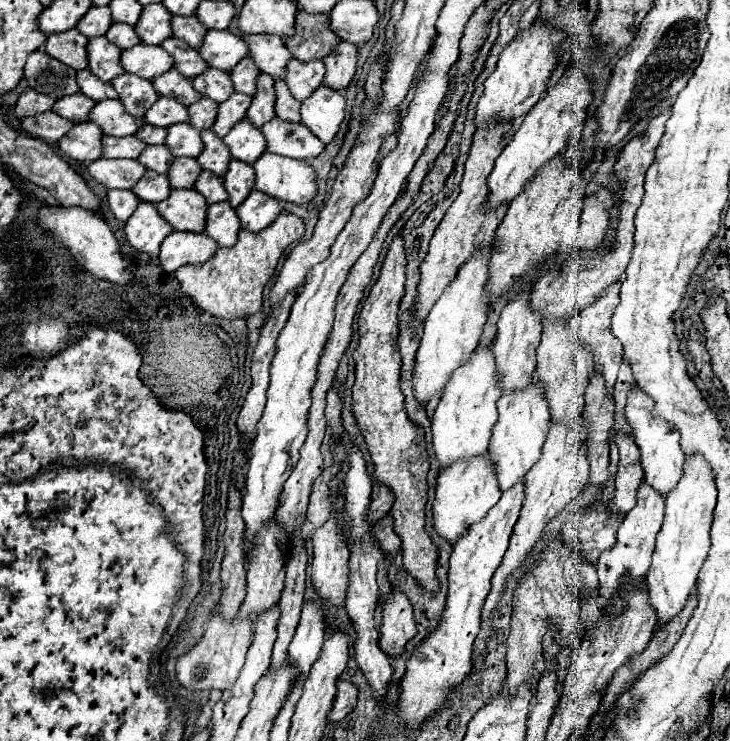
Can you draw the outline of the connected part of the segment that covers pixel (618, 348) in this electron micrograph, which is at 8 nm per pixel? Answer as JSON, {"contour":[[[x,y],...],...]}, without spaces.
{"contour":[[[616,281],[614,285],[610,285],[608,289],[604,289],[604,291],[596,297],[596,301],[582,311],[582,315],[580,315],[580,317],[582,317],[582,319],[580,319],[580,327],[578,327],[578,331],[576,331],[578,337],[588,345],[588,351],[590,351],[592,357],[594,357],[594,371],[598,371],[598,373],[604,375],[608,393],[612,393],[612,387],[614,387],[616,377],[618,377],[618,369],[620,369],[620,365],[622,365],[622,361],[624,361],[624,347],[622,347],[622,343],[610,333],[610,317],[612,317],[616,305],[618,305],[620,285],[622,285],[622,283]]]}

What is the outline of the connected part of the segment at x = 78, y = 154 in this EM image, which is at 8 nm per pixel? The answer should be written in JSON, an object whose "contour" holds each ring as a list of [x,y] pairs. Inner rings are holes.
{"contour":[[[86,121],[86,123],[74,125],[68,137],[62,137],[58,145],[60,145],[60,151],[70,159],[80,163],[84,161],[92,163],[102,157],[102,137],[104,137],[102,129],[96,123]]]}

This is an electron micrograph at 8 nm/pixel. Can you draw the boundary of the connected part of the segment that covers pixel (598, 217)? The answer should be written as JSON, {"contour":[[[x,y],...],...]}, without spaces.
{"contour":[[[600,189],[594,195],[586,197],[586,209],[582,213],[582,225],[576,233],[576,243],[584,249],[596,251],[600,247],[602,235],[608,227],[608,209],[614,207],[612,191]]]}

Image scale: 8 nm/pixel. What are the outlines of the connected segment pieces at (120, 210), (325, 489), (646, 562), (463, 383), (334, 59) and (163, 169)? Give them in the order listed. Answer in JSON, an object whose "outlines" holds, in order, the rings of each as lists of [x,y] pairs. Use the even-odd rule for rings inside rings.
{"outlines":[[[[108,191],[108,203],[118,221],[128,221],[128,217],[136,211],[140,199],[132,191]]],[[[338,463],[328,465],[320,477],[314,481],[312,487],[312,495],[310,495],[310,505],[306,511],[308,521],[318,529],[320,525],[324,525],[324,521],[328,521],[330,513],[332,513],[332,501],[330,501],[330,481],[336,477],[336,473],[340,471]]],[[[642,481],[642,485],[638,487],[636,493],[636,507],[622,519],[618,533],[616,533],[616,543],[604,551],[598,559],[598,579],[600,579],[600,595],[606,601],[606,609],[610,613],[620,613],[620,609],[626,605],[622,597],[618,597],[618,585],[622,581],[624,573],[632,575],[632,583],[630,587],[638,587],[642,585],[648,567],[650,567],[650,557],[654,553],[654,543],[656,543],[656,535],[662,527],[662,519],[664,519],[664,497],[662,493],[658,493],[656,489],[652,489],[646,481]]],[[[478,345],[478,349],[472,351],[470,359],[452,373],[432,417],[434,451],[440,469],[446,469],[460,459],[480,455],[488,449],[490,433],[498,419],[496,401],[500,399],[500,395],[500,373],[496,367],[492,345]]],[[[342,41],[326,59],[324,65],[328,65],[328,73],[324,77],[324,85],[330,89],[342,91],[350,85],[354,73],[356,73],[356,61],[358,61],[358,47],[352,43]]],[[[148,145],[148,149],[144,149],[144,153],[138,159],[146,169],[166,175],[172,161],[174,161],[174,155],[168,151],[166,145]]]]}

